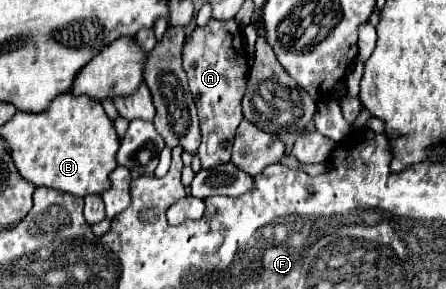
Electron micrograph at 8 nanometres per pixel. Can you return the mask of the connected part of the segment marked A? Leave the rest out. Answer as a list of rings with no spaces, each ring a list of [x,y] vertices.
[[[212,18],[208,20],[206,26],[196,26],[196,30],[184,42],[182,60],[190,92],[194,96],[200,116],[202,144],[198,148],[198,156],[202,160],[202,168],[224,164],[230,160],[234,134],[238,124],[242,122],[240,102],[246,90],[246,76],[248,76],[248,54],[242,42],[240,24],[234,18],[228,22]]]

